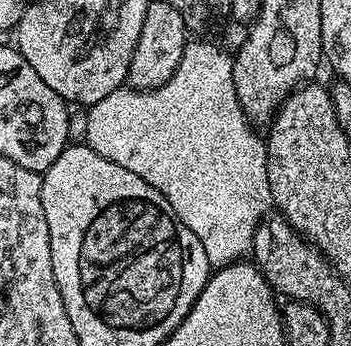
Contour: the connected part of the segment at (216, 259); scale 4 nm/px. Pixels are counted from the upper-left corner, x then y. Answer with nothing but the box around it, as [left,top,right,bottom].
[86,42,273,269]

